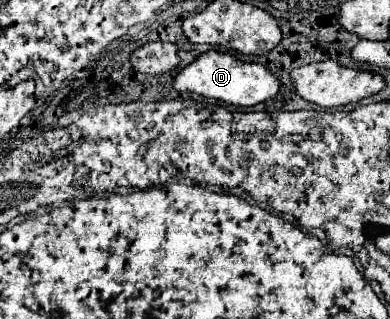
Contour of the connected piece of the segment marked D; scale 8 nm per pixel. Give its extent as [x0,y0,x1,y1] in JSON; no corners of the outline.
[174,50,280,106]

